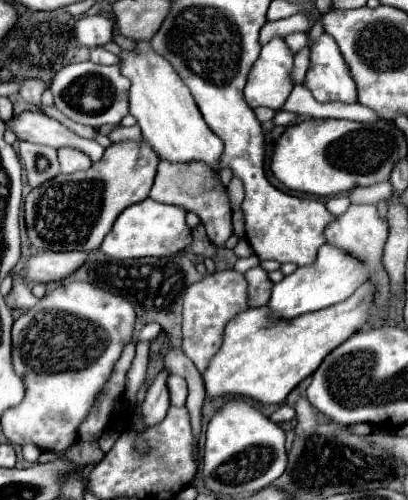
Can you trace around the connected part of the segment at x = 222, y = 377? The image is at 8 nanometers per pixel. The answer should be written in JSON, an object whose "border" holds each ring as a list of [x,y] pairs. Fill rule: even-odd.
{"border":[[[365,282],[356,290],[356,295],[352,295],[344,303],[294,319],[272,321],[266,307],[248,309],[236,315],[224,329],[222,347],[210,359],[206,371],[202,373],[206,397],[214,399],[232,395],[248,397],[264,405],[282,403],[302,379],[318,369],[322,359],[332,349],[336,349],[366,323],[371,290],[370,283]]]}

